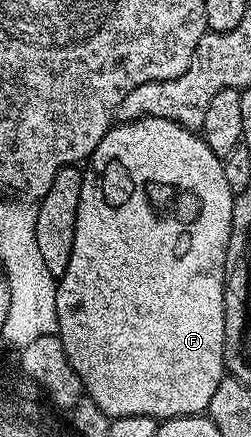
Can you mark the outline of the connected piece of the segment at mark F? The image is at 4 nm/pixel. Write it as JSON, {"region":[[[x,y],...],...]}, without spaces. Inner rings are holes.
{"region":[[[141,117],[137,121],[114,124],[103,135],[99,147],[95,147],[92,157],[81,178],[81,198],[75,219],[75,243],[71,247],[71,263],[67,271],[57,281],[57,332],[67,351],[75,375],[79,375],[82,390],[108,417],[127,415],[147,415],[158,419],[170,417],[192,417],[208,410],[211,395],[219,387],[225,368],[225,256],[229,246],[229,236],[233,228],[233,188],[223,175],[223,160],[207,147],[204,137],[192,129],[185,129],[179,123],[162,117]]]}

